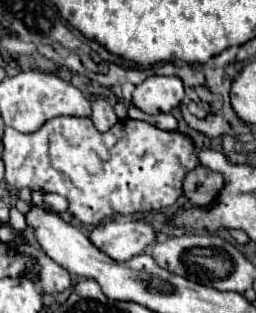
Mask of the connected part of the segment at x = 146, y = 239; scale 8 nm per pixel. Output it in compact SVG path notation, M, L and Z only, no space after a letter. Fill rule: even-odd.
M142 215L113 218L90 232L90 242L112 260L130 260L156 240L152 226L144 224Z

